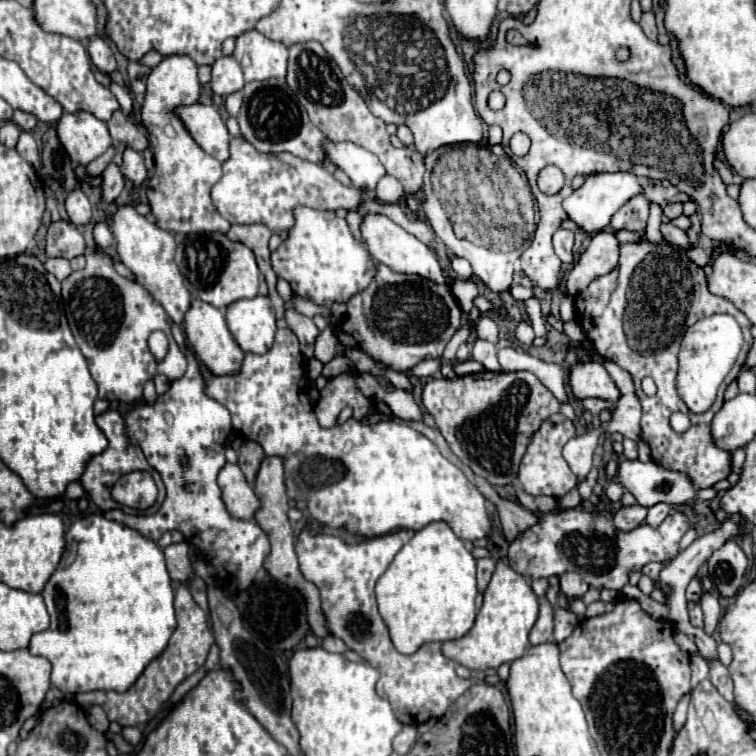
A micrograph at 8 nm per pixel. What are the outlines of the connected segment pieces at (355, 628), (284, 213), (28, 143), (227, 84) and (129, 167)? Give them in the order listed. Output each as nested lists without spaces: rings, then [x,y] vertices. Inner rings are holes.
[[[305,525],[295,541],[295,553],[303,577],[319,587],[321,611],[329,635],[343,639],[347,649],[359,653],[381,673],[377,695],[391,703],[395,717],[403,725],[417,727],[431,717],[441,717],[471,687],[471,681],[455,673],[455,661],[443,655],[439,643],[427,643],[427,647],[421,647],[415,655],[401,655],[395,651],[387,625],[377,611],[375,583],[411,537],[411,529],[399,529],[359,543],[347,543],[335,535],[311,533],[311,527]]]
[[[243,137],[231,139],[231,157],[223,163],[223,177],[211,191],[215,209],[229,223],[263,223],[273,233],[289,231],[293,223],[293,207],[307,205],[311,209],[347,209],[357,211],[363,197],[355,187],[339,183],[325,165],[317,165],[287,153],[263,155]]]
[[[23,131],[21,137],[19,137],[19,143],[15,147],[19,151],[19,155],[23,159],[27,159],[27,163],[31,163],[35,169],[39,169],[39,163],[41,163],[41,155],[39,155],[39,149],[37,149],[37,143],[35,139],[31,137],[31,133]]]
[[[219,57],[213,63],[213,79],[211,79],[211,89],[221,95],[227,97],[235,91],[241,91],[245,87],[243,81],[243,71],[241,65],[233,59],[233,57]]]
[[[125,149],[121,171],[135,185],[141,185],[147,179],[147,169],[145,169],[145,163],[143,163],[143,155],[133,151],[133,149]]]

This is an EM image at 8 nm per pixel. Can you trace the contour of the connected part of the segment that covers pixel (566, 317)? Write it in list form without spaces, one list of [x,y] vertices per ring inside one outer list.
[[[569,295],[561,301],[561,305],[559,305],[559,315],[561,315],[561,321],[563,321],[563,323],[567,323],[567,321],[571,321],[571,319],[575,317],[575,311],[573,311],[573,299],[571,299]]]

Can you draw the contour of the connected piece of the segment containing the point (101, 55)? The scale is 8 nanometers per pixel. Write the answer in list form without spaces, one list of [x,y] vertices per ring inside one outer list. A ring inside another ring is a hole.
[[[93,37],[87,45],[87,53],[93,61],[93,65],[103,71],[103,73],[113,73],[117,69],[117,61],[113,57],[111,47],[107,45],[107,41],[103,37]]]

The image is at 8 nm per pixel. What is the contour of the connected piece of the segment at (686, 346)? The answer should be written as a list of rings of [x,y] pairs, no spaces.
[[[731,315],[703,317],[691,325],[681,341],[679,371],[677,371],[677,393],[691,413],[705,413],[717,397],[717,389],[731,371],[739,351],[743,347],[741,327]]]

